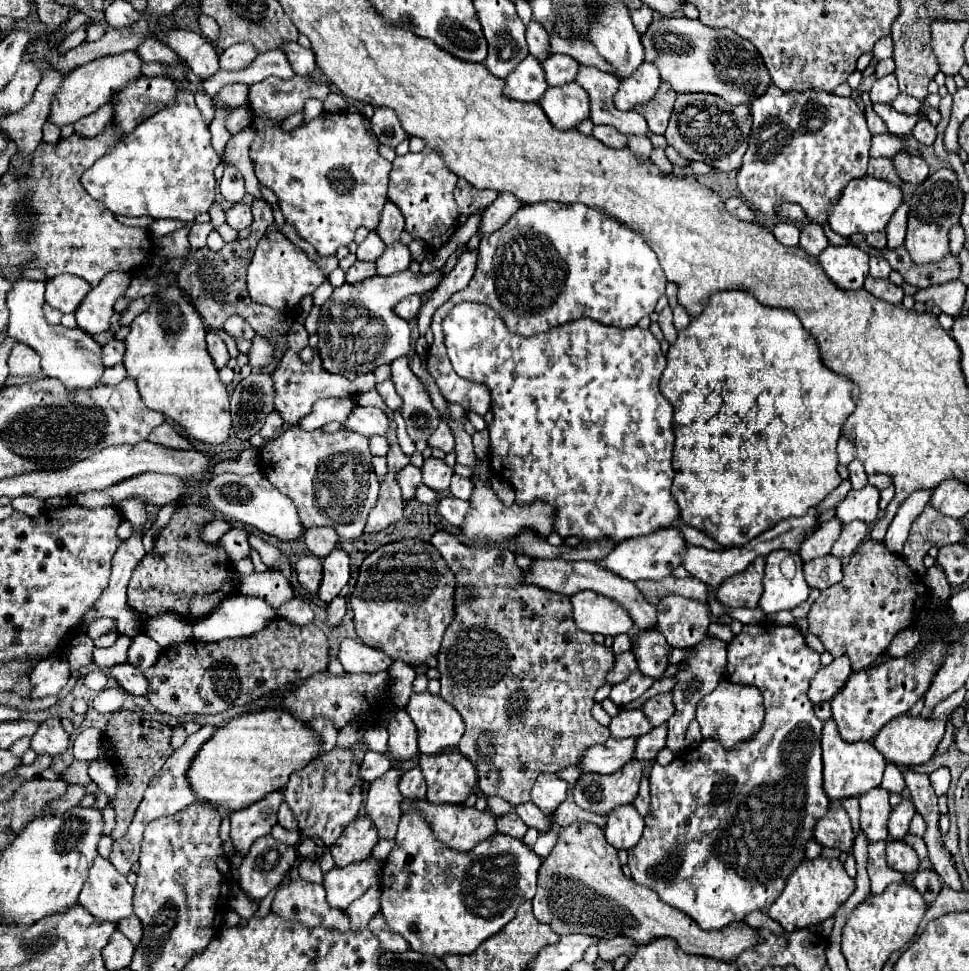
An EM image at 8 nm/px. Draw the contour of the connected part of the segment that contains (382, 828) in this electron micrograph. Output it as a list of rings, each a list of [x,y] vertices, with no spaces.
[[[392,767],[380,779],[372,781],[368,797],[366,797],[366,815],[374,819],[378,833],[382,839],[392,839],[398,829],[398,821],[402,817],[402,793],[398,791],[398,781],[402,771]]]

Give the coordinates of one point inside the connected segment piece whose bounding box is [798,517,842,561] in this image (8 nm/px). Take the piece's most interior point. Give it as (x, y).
(819, 544)

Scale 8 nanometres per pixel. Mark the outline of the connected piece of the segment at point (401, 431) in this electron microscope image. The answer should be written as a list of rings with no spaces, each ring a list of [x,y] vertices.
[[[398,411],[394,412],[394,420],[397,424],[397,439],[401,449],[406,453],[408,456],[411,456],[415,450],[415,444],[409,438],[409,435],[406,430],[406,423],[402,417],[402,414]]]

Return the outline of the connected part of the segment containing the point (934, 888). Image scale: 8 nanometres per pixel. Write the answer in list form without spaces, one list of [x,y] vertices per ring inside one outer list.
[[[930,869],[930,871],[918,871],[916,873],[916,877],[914,877],[914,881],[912,881],[912,885],[914,885],[914,889],[918,889],[920,891],[920,895],[924,897],[924,901],[930,905],[936,897],[938,897],[938,893],[940,893],[940,879],[938,879],[938,875]]]

